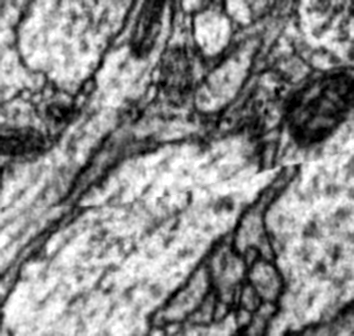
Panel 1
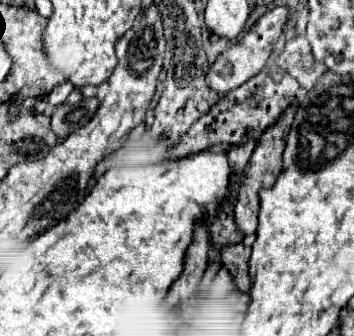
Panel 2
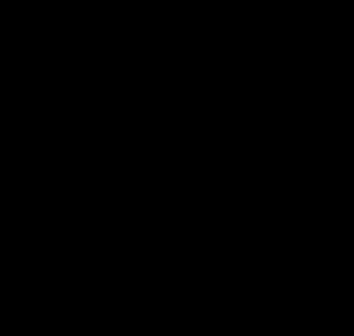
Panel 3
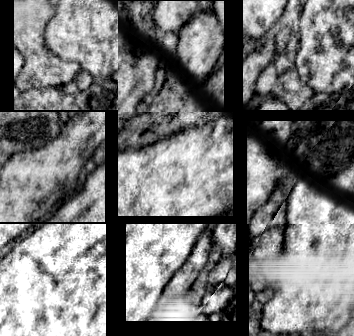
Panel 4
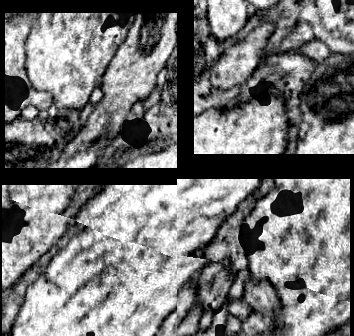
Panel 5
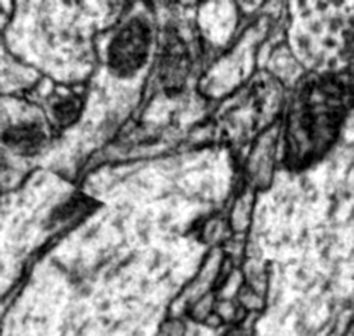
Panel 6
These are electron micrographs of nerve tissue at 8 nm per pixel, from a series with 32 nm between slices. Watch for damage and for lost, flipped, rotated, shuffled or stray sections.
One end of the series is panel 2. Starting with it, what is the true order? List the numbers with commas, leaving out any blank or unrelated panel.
2, 6, 4, 1, 5

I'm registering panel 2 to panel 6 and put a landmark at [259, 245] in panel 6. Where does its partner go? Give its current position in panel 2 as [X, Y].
[268, 249]

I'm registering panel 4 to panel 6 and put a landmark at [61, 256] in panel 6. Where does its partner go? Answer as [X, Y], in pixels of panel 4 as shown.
[34, 249]

